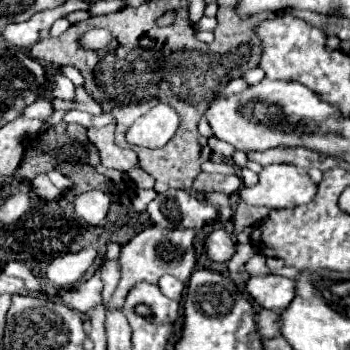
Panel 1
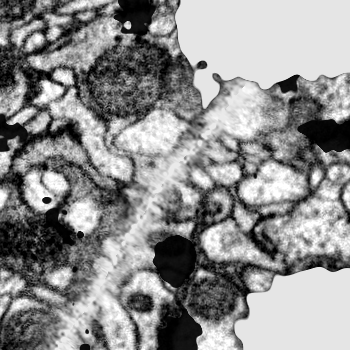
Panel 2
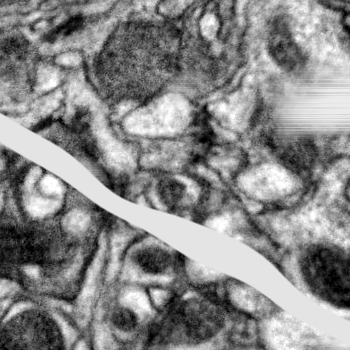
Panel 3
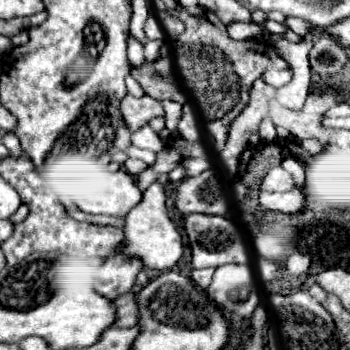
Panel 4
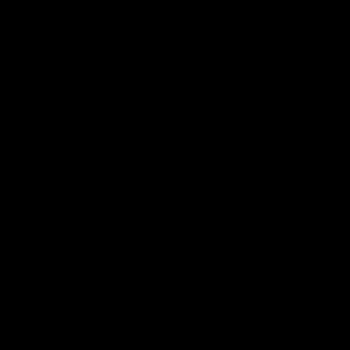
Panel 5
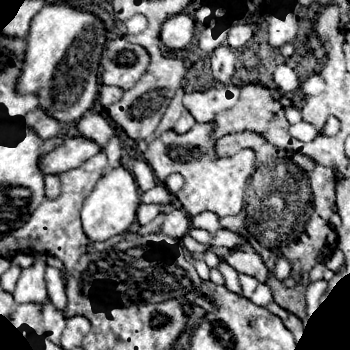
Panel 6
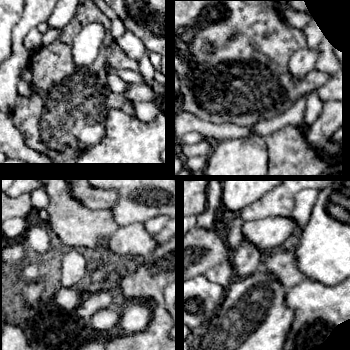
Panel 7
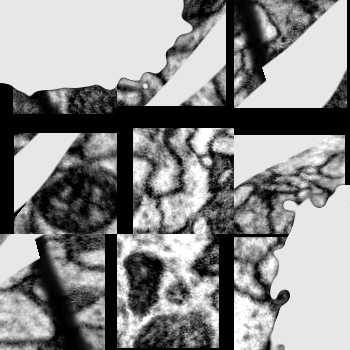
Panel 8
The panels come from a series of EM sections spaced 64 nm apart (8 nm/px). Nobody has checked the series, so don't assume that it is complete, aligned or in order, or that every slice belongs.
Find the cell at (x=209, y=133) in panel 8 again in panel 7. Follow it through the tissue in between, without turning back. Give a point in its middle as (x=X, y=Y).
(x=40, y=197)

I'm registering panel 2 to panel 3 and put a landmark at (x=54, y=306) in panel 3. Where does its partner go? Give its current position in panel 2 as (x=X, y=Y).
(x=58, y=302)

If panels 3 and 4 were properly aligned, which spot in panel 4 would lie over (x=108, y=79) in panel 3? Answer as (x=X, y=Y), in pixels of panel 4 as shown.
(x=227, y=100)

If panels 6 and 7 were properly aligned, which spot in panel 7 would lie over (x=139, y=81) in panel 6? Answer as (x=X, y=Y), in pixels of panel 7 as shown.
(x=191, y=280)

